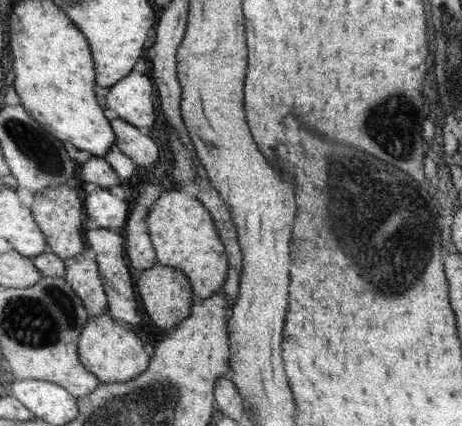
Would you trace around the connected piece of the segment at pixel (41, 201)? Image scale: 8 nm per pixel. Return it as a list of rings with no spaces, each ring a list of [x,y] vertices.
[[[73,182],[56,187],[48,187],[34,195],[34,202],[30,207],[35,223],[47,240],[49,251],[61,257],[64,261],[82,254],[85,251],[85,241],[82,232],[83,217],[85,217],[83,201],[79,197],[77,189],[74,189]]]

